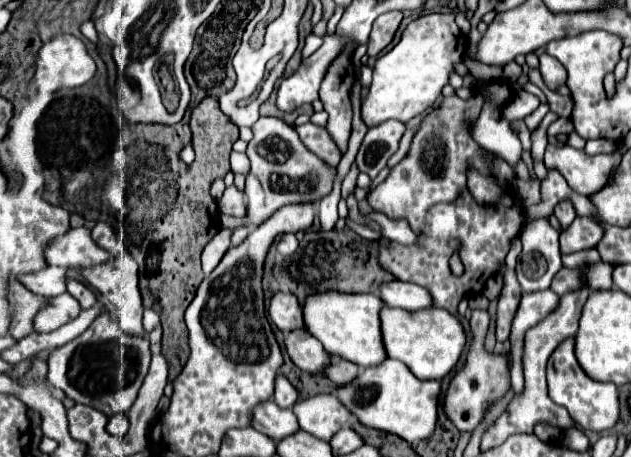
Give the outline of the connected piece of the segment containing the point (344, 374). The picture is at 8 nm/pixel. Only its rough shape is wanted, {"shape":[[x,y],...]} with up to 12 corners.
{"shape":[[337,360],[327,378],[337,386],[347,386],[359,374],[359,366]]}

